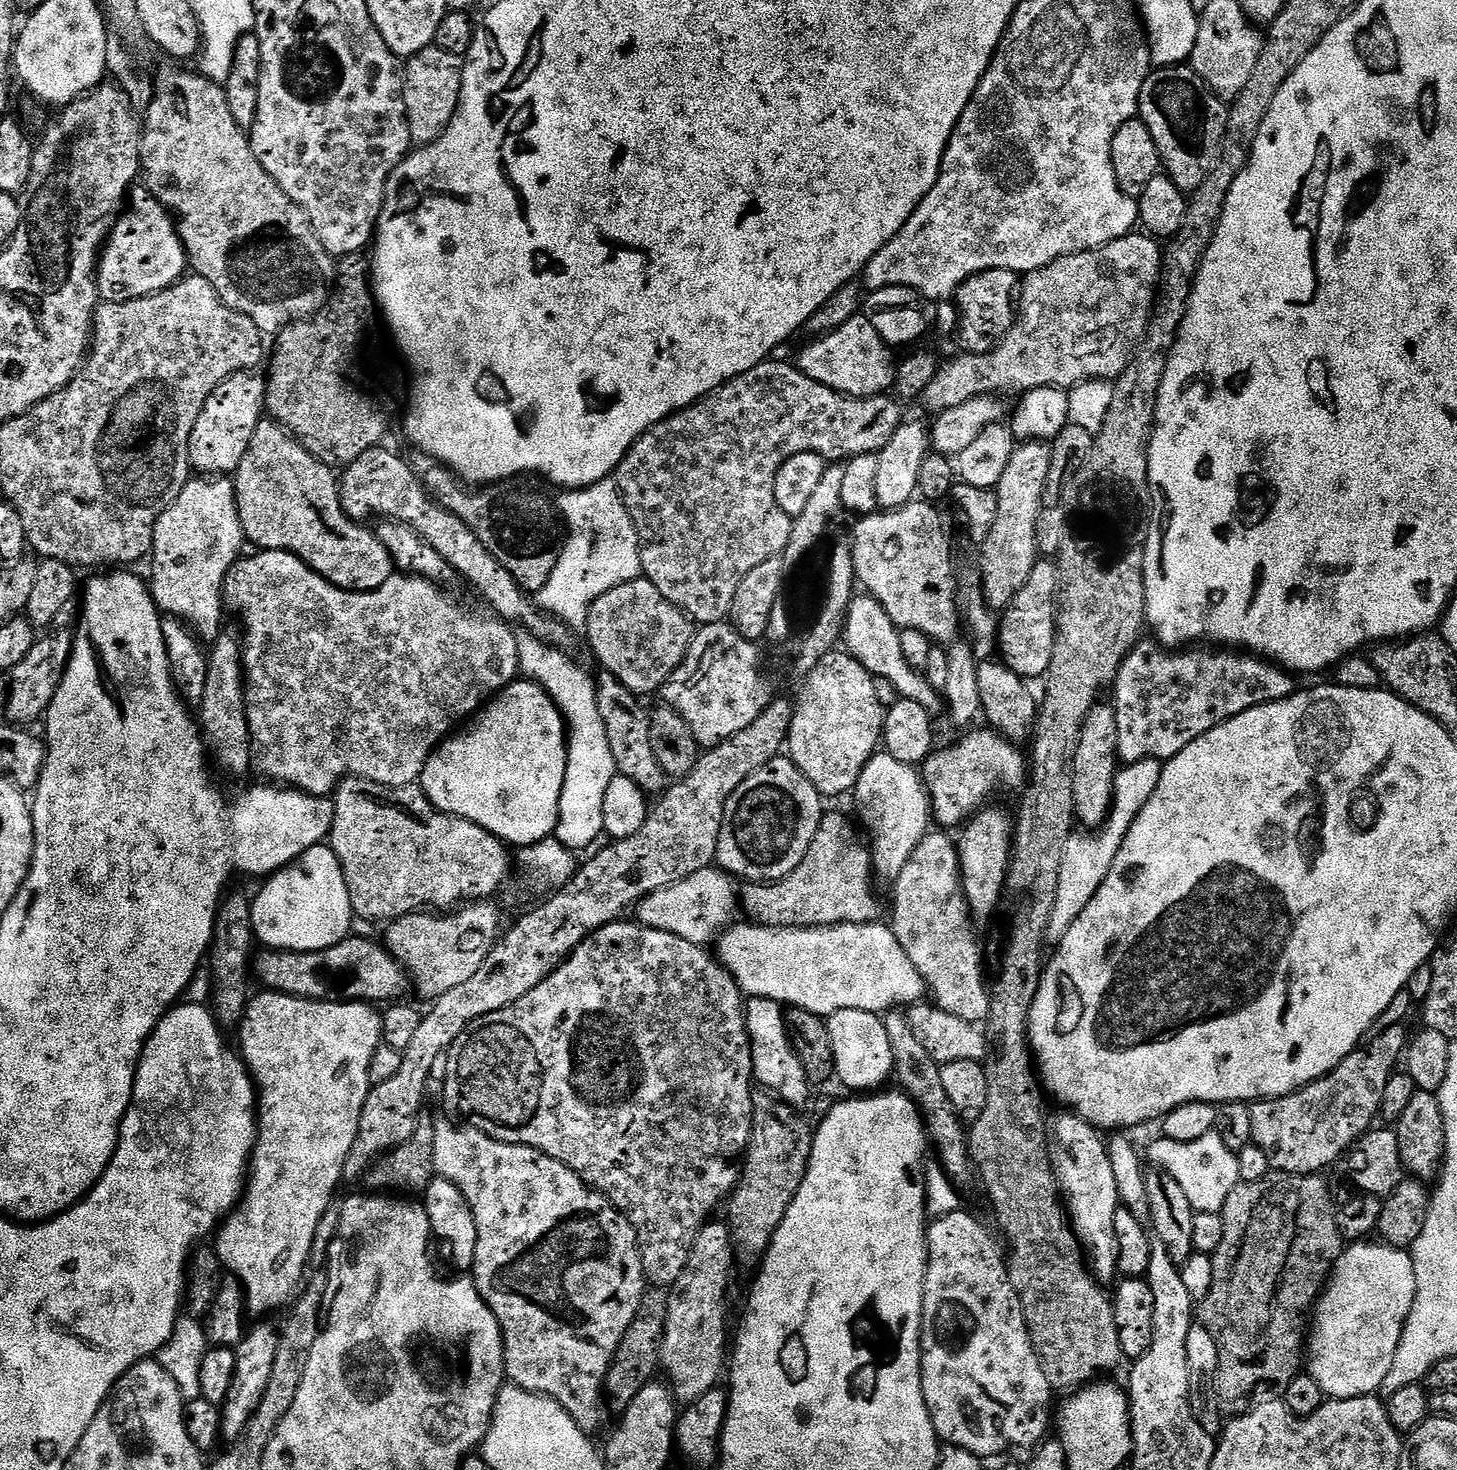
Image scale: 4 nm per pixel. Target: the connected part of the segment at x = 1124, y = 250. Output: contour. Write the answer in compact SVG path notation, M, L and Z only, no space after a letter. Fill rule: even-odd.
M1129 234L1110 242L1101 248L1086 250L1078 254L1070 254L1050 262L1050 266L1042 266L1038 270L1027 273L1023 277L1022 283L1018 288L1018 311L1012 321L1012 328L1004 335L990 351L981 356L969 356L967 354L956 354L949 364L941 363L933 381L927 386L922 397L922 404L929 408L932 414L954 410L954 406L962 406L970 398L979 396L996 396L1000 392L1018 392L1025 394L1030 391L1038 390L1040 387L1054 387L1071 390L1078 384L1084 384L1088 380L1107 380L1115 381L1126 370L1126 366L1132 360L1132 355L1136 353L1136 346L1144 339L1148 323L1152 317L1152 302L1156 299L1156 284L1160 281L1160 262L1162 259L1162 248L1152 236L1148 234Z

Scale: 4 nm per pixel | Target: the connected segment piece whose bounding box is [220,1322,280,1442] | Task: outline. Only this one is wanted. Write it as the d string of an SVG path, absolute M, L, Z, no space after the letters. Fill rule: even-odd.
M256 1322L244 1333L242 1342L236 1345L236 1361L234 1362L234 1382L230 1382L230 1394L226 1394L220 1408L220 1435L228 1442L235 1442L243 1436L248 1423L254 1418L258 1404L262 1402L262 1394L266 1394L266 1382L270 1382L270 1374L274 1370L274 1354L278 1354L280 1333L277 1325Z

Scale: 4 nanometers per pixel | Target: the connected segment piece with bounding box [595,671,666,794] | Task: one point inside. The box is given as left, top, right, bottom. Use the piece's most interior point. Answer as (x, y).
(627, 723)

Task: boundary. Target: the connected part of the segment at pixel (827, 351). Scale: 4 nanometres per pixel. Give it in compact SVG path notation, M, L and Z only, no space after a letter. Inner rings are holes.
M863 316L850 318L838 330L828 336L821 336L811 341L809 348L800 352L798 367L814 382L822 382L822 386L830 386L835 392L847 396L879 396L887 393L896 380L898 360L892 357L893 349L870 326Z

